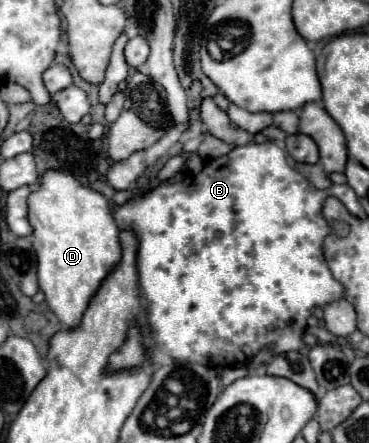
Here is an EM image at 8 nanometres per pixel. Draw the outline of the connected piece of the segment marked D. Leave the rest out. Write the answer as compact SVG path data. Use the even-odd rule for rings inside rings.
M51 168L43 172L39 186L31 190L27 204L29 222L33 226L29 240L37 254L39 288L45 292L45 302L55 316L67 324L67 328L75 328L101 280L121 260L119 228L105 196L79 184L71 172Z

